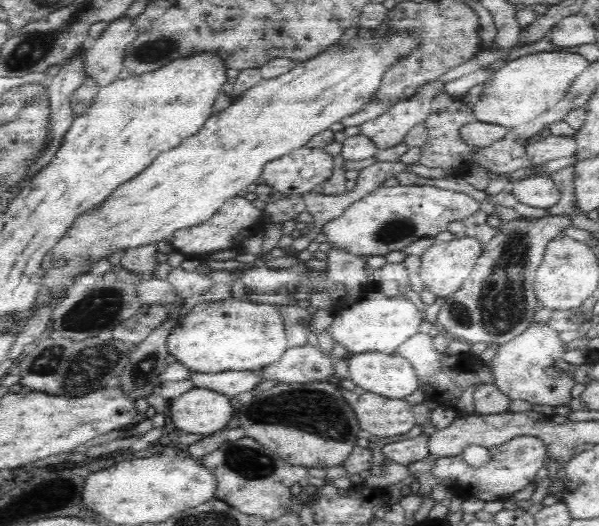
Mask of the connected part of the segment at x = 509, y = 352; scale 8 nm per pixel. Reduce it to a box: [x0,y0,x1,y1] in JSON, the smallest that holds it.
[490,322,573,405]

